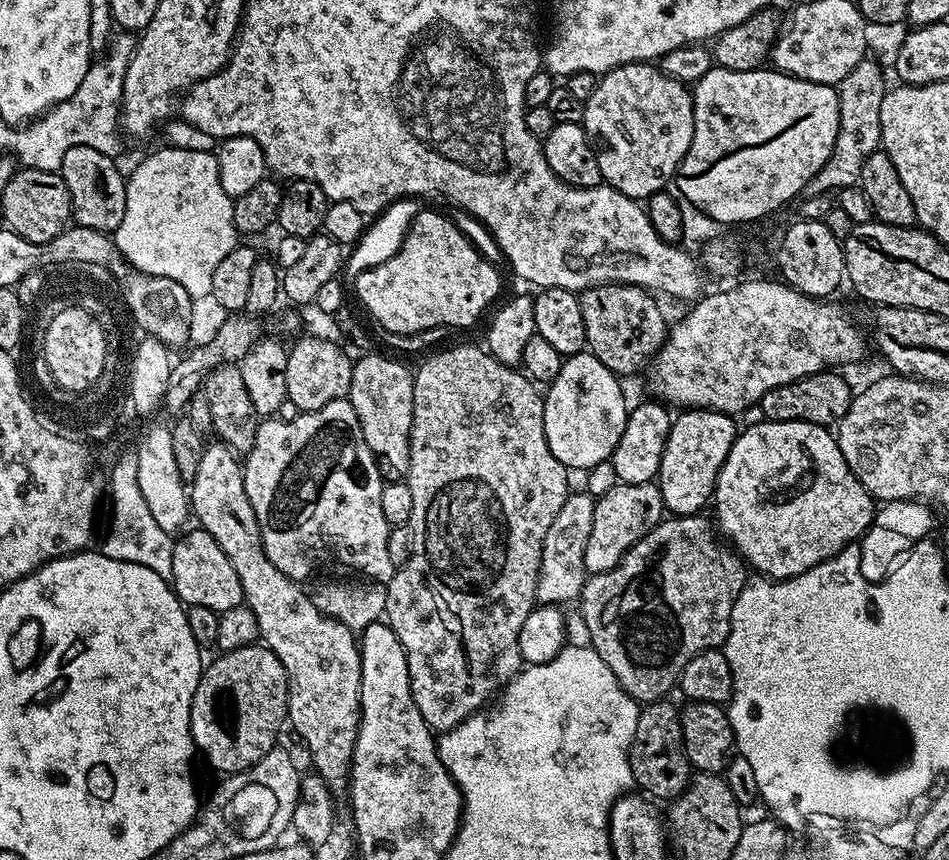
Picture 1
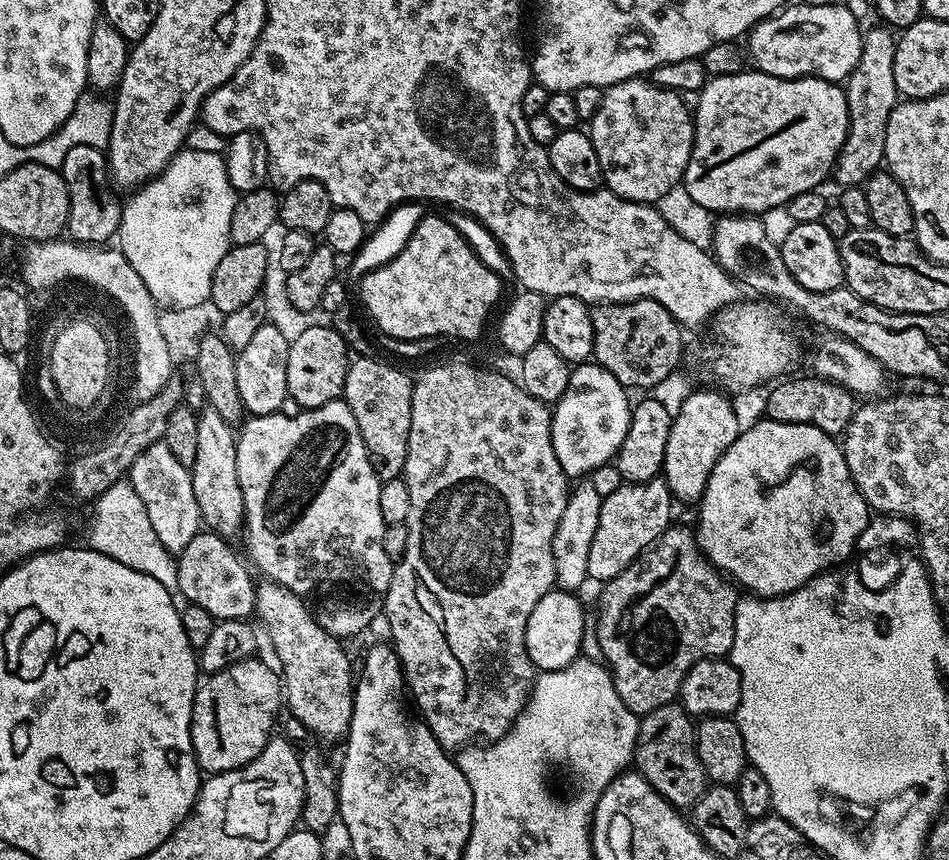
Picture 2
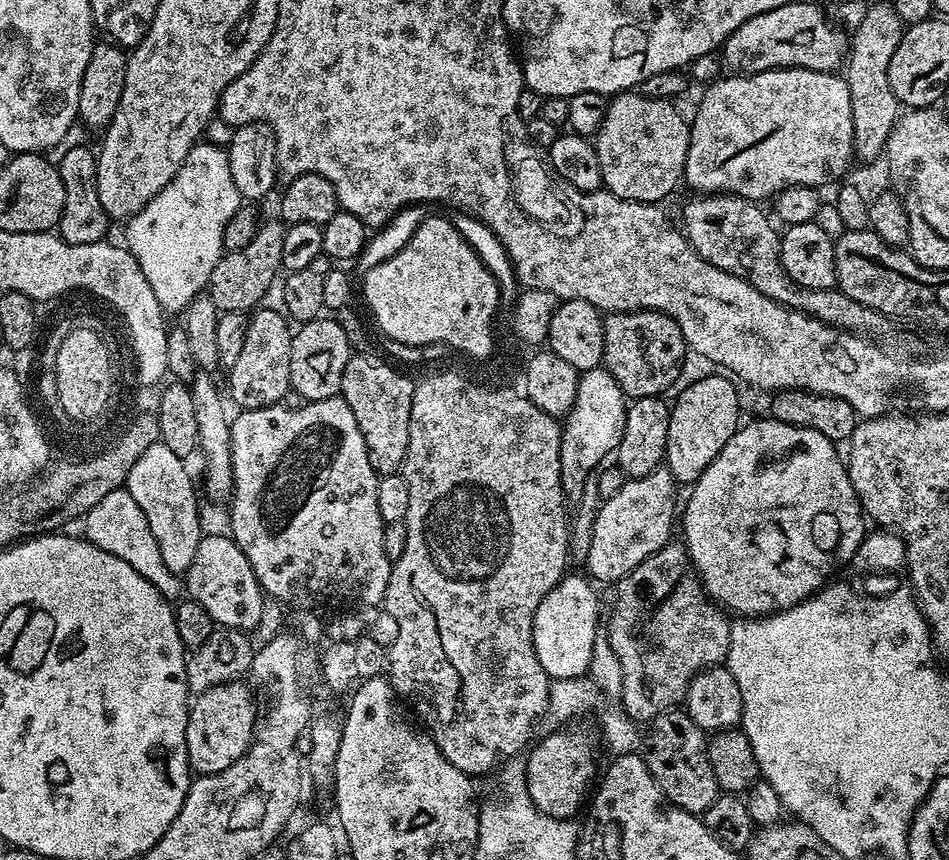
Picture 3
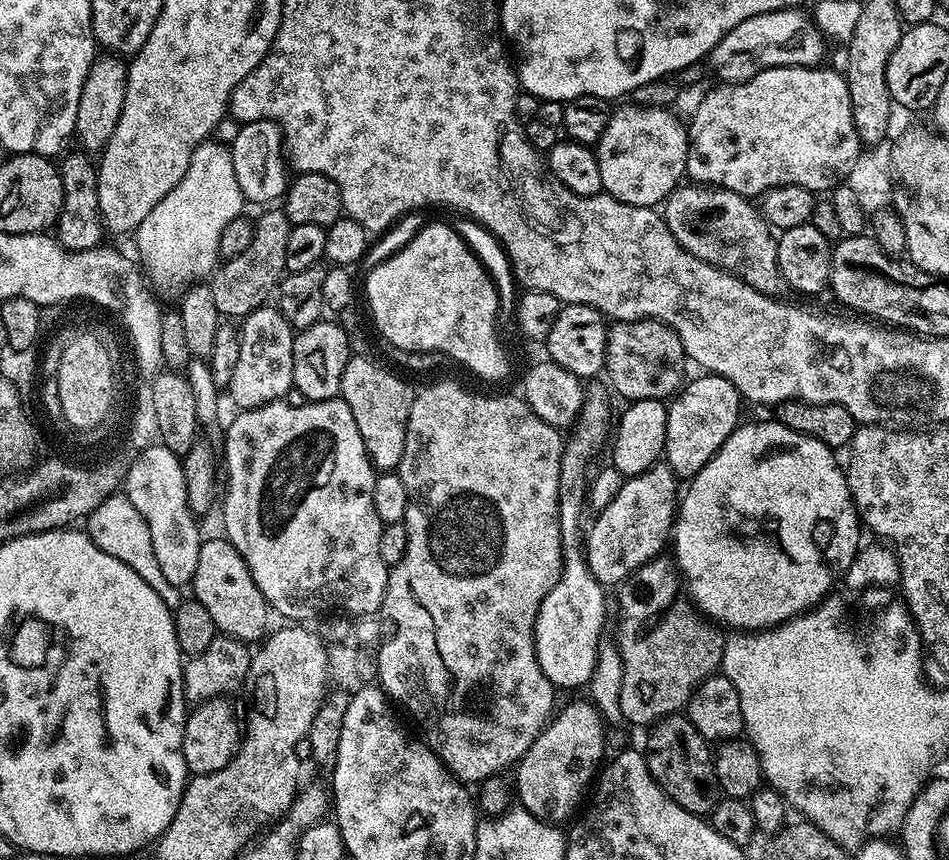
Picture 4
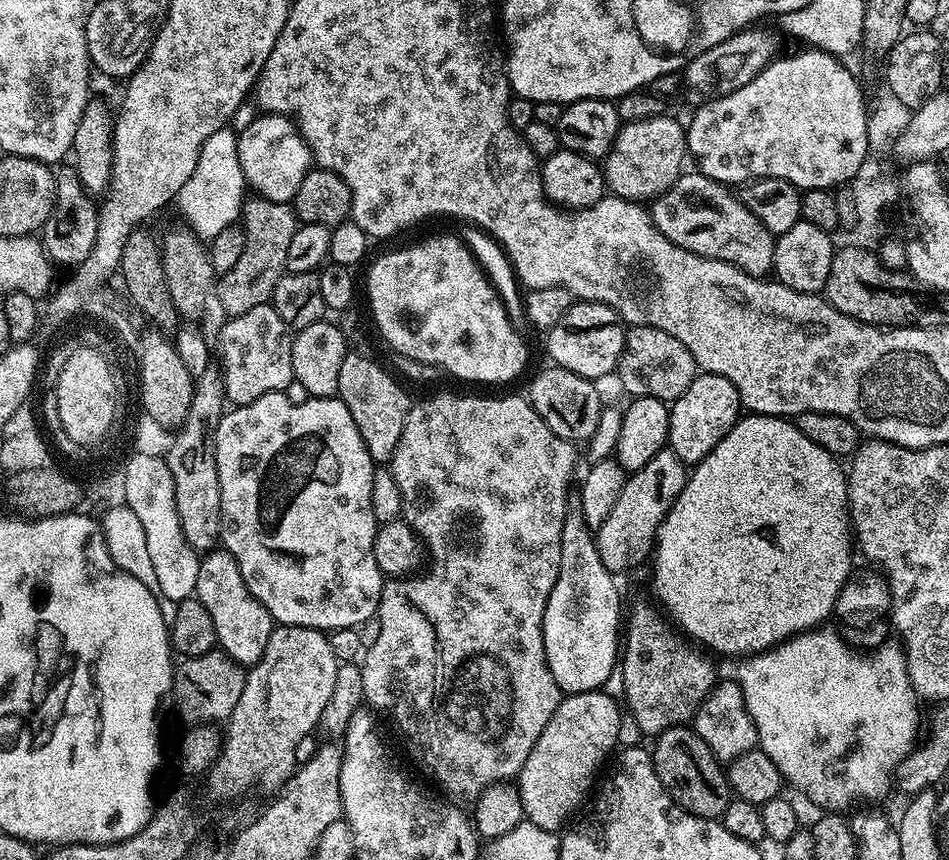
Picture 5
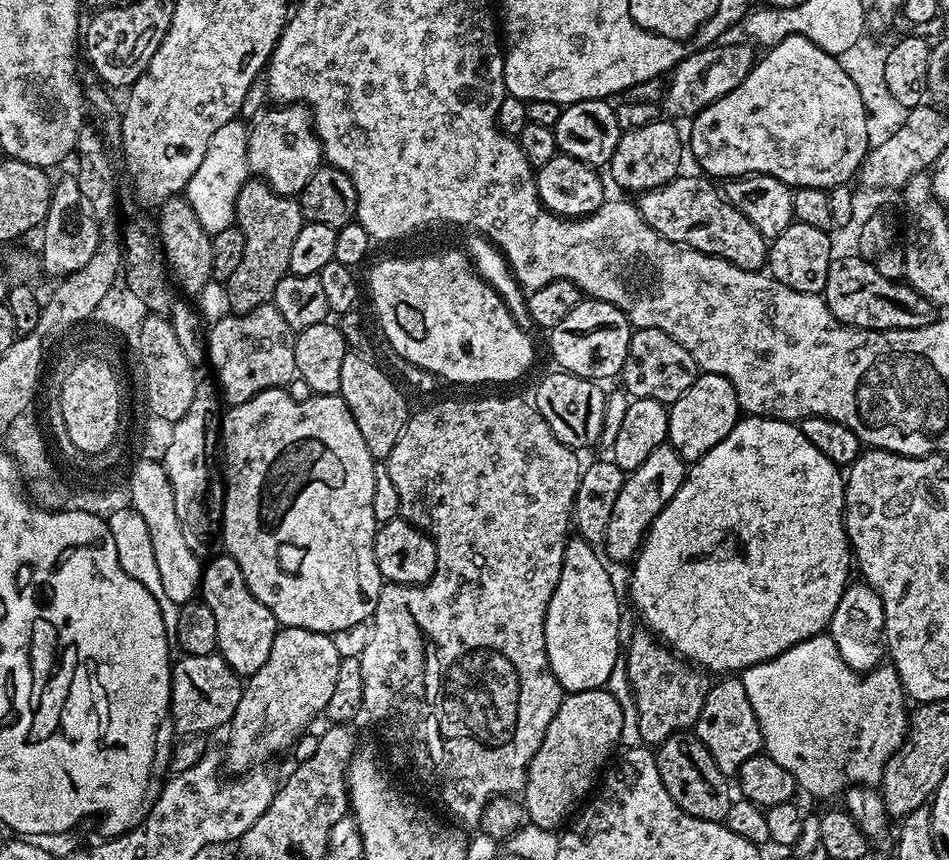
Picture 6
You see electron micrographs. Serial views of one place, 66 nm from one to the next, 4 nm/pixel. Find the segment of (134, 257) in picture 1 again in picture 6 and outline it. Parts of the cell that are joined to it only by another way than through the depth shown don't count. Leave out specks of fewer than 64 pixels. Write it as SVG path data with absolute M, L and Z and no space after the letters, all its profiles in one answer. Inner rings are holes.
M239 119L232 120L222 130L210 138L210 146L206 150L206 158L202 158L198 170L194 170L194 178L190 178L186 189L186 199L194 208L198 222L210 234L215 234L233 227L236 219L236 199L238 190L250 178L248 171L248 133L249 129Z

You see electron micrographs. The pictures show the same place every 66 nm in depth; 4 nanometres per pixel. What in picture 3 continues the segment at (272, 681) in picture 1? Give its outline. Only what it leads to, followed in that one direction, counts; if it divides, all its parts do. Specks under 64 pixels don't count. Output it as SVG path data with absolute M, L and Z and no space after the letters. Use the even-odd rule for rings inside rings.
M245 681L219 684L199 693L191 703L186 726L189 769L197 775L220 773L248 752L255 735L258 702Z

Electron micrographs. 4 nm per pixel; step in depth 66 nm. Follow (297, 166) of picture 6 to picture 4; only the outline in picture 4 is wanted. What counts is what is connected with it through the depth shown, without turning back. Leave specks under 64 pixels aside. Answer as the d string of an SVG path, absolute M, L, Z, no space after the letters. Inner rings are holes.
M250 120L241 123L238 136L230 145L232 161L234 162L234 178L238 178L238 186L242 190L245 201L249 205L264 204L260 206L272 206L288 191L290 183L289 165L286 163L286 145L284 133L280 131L279 124L275 120Z

